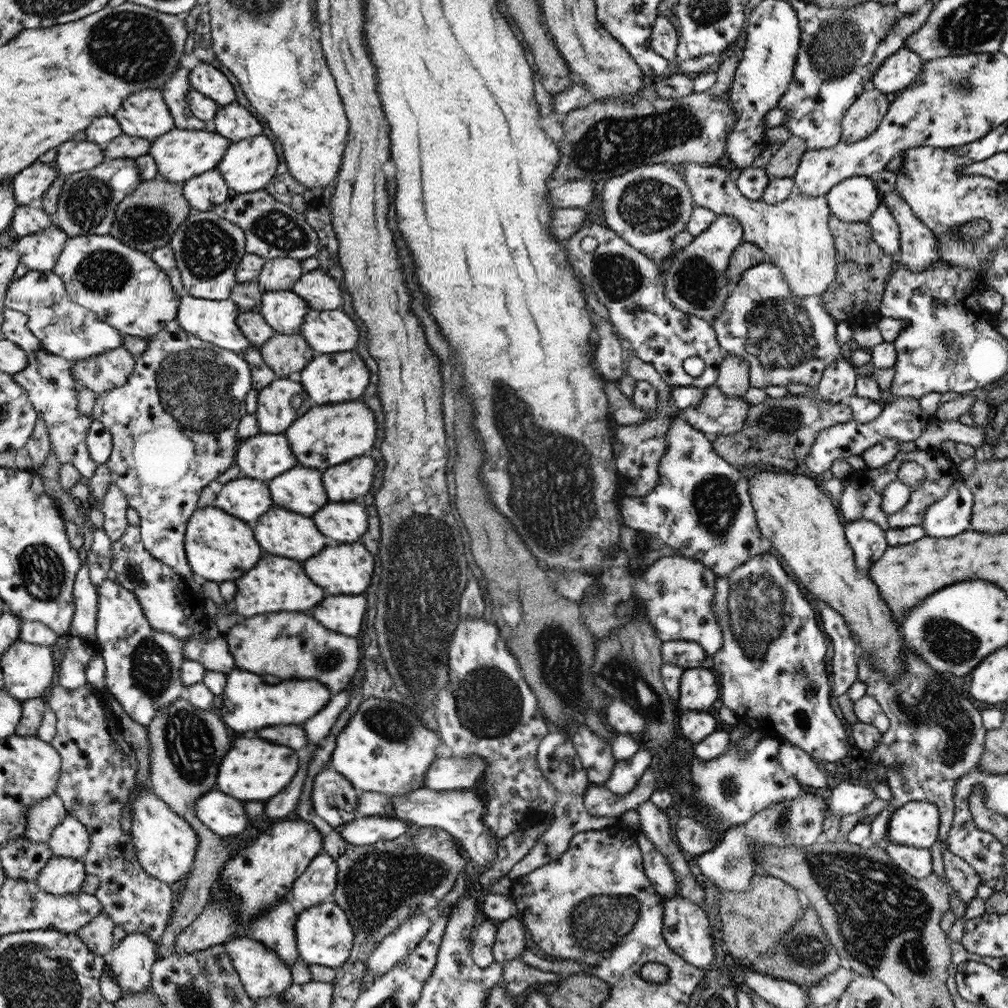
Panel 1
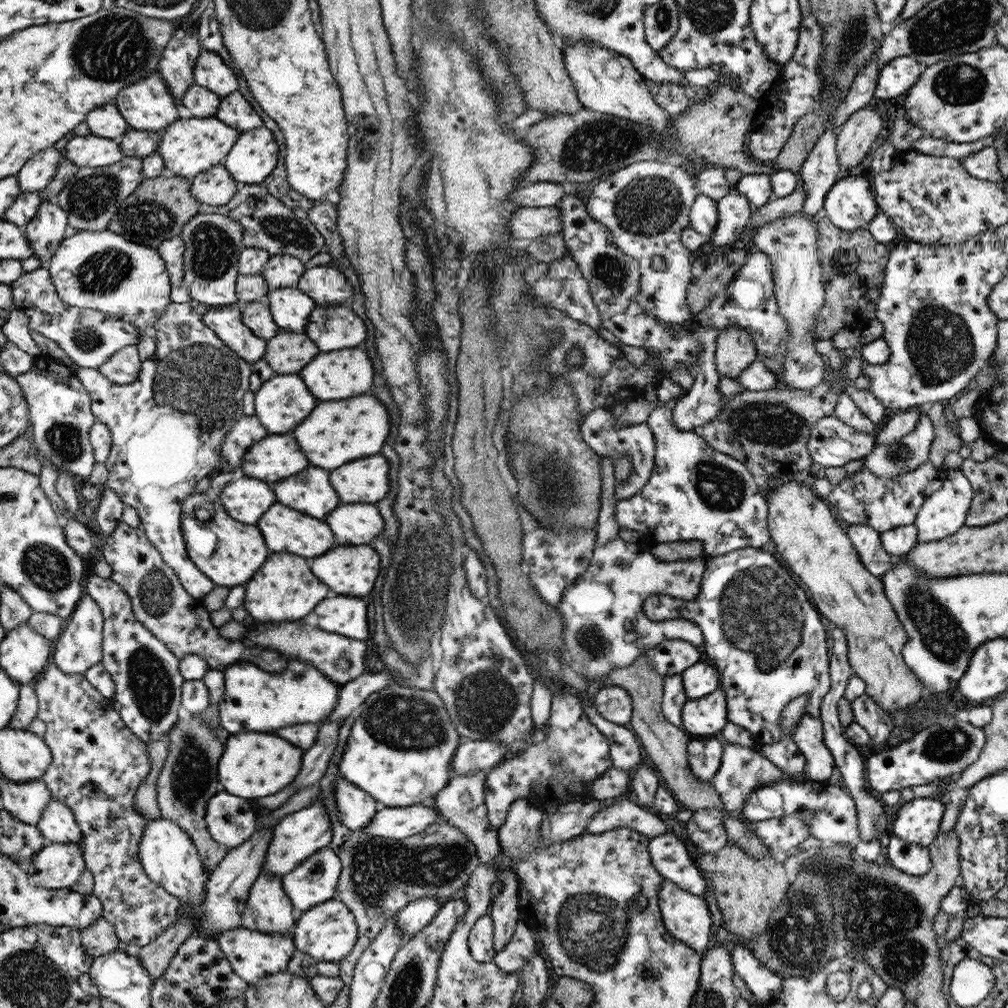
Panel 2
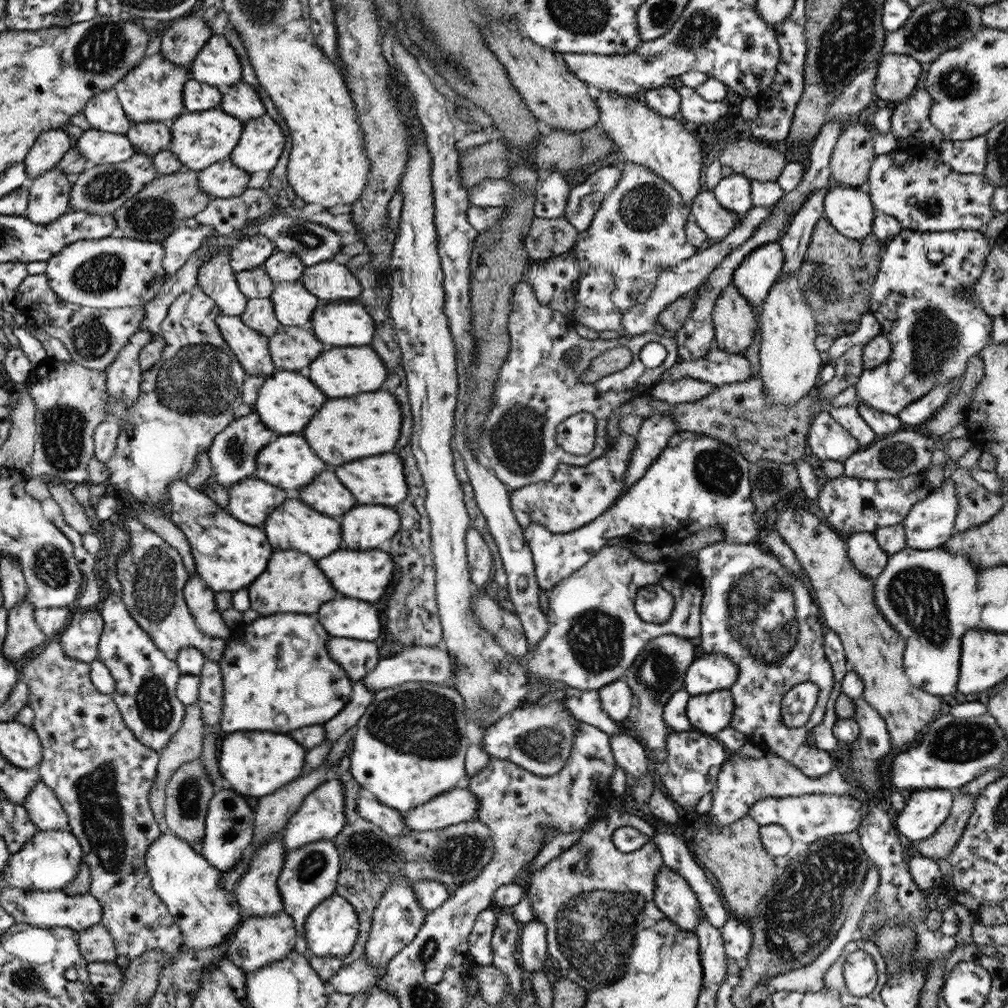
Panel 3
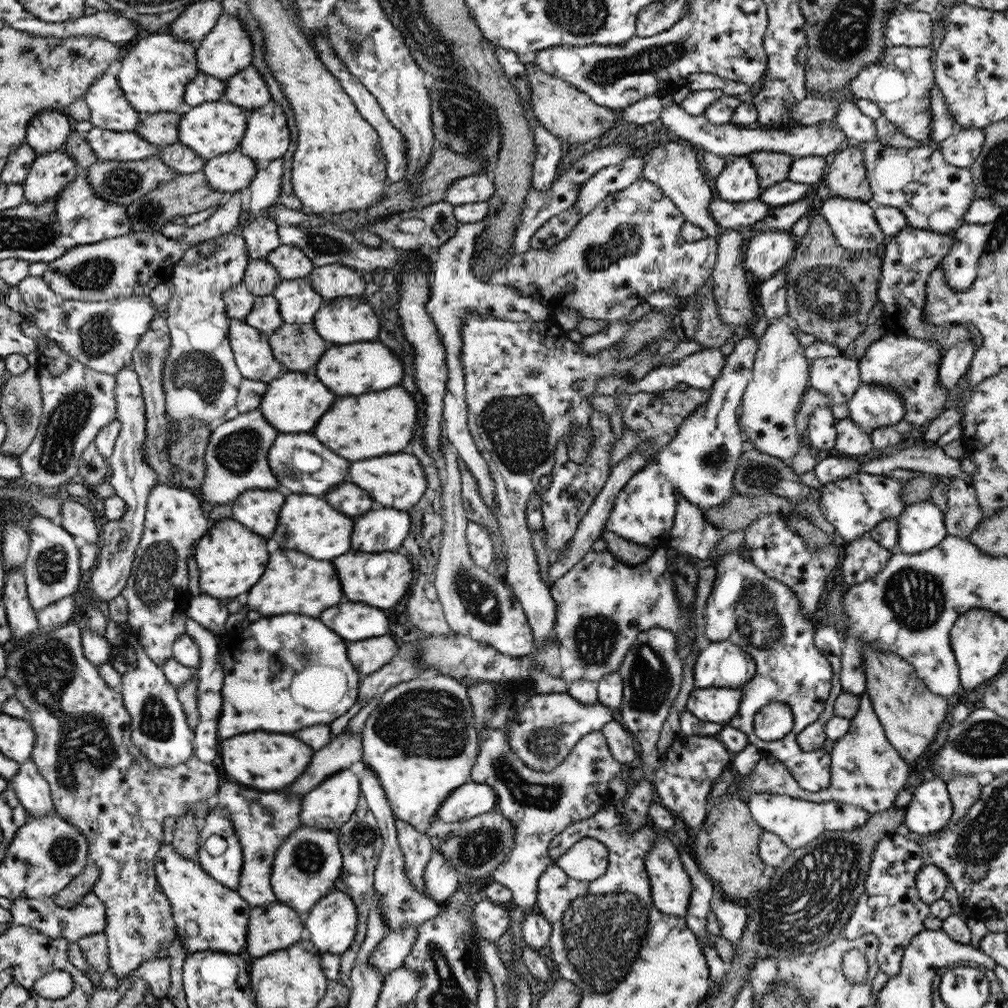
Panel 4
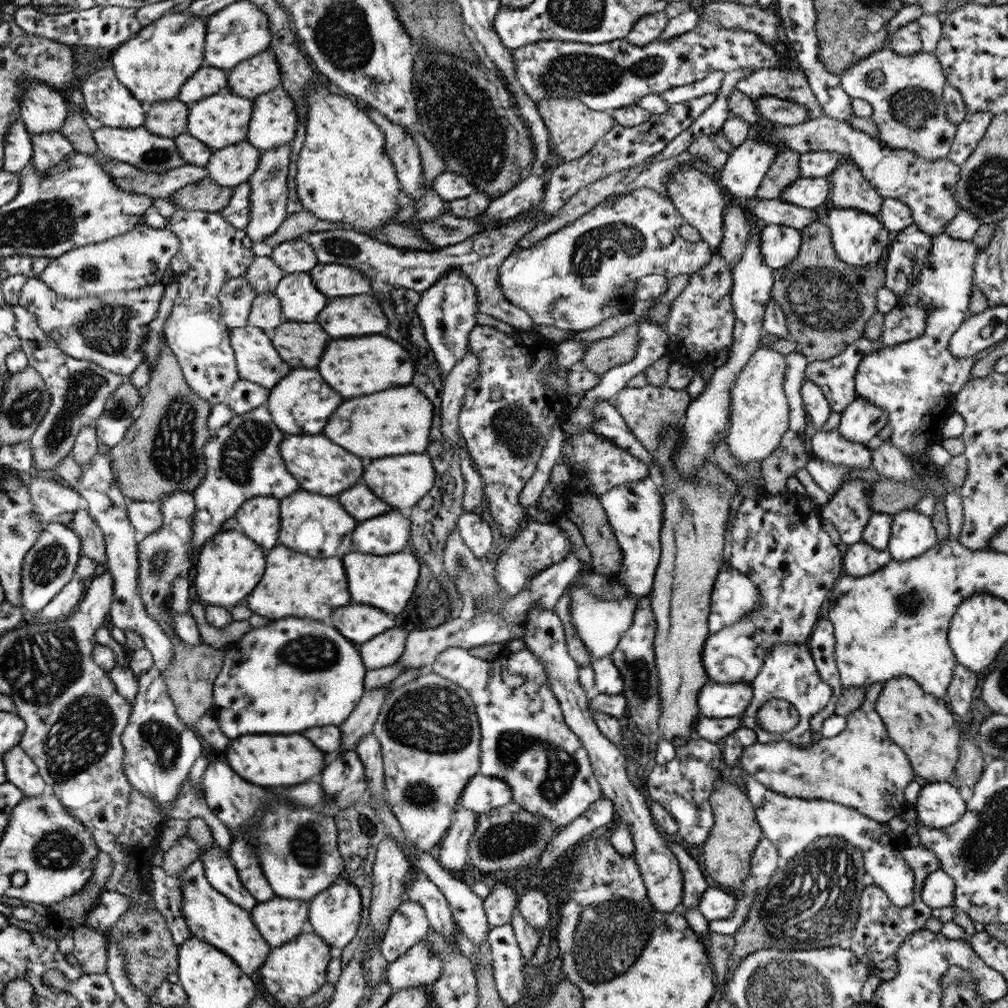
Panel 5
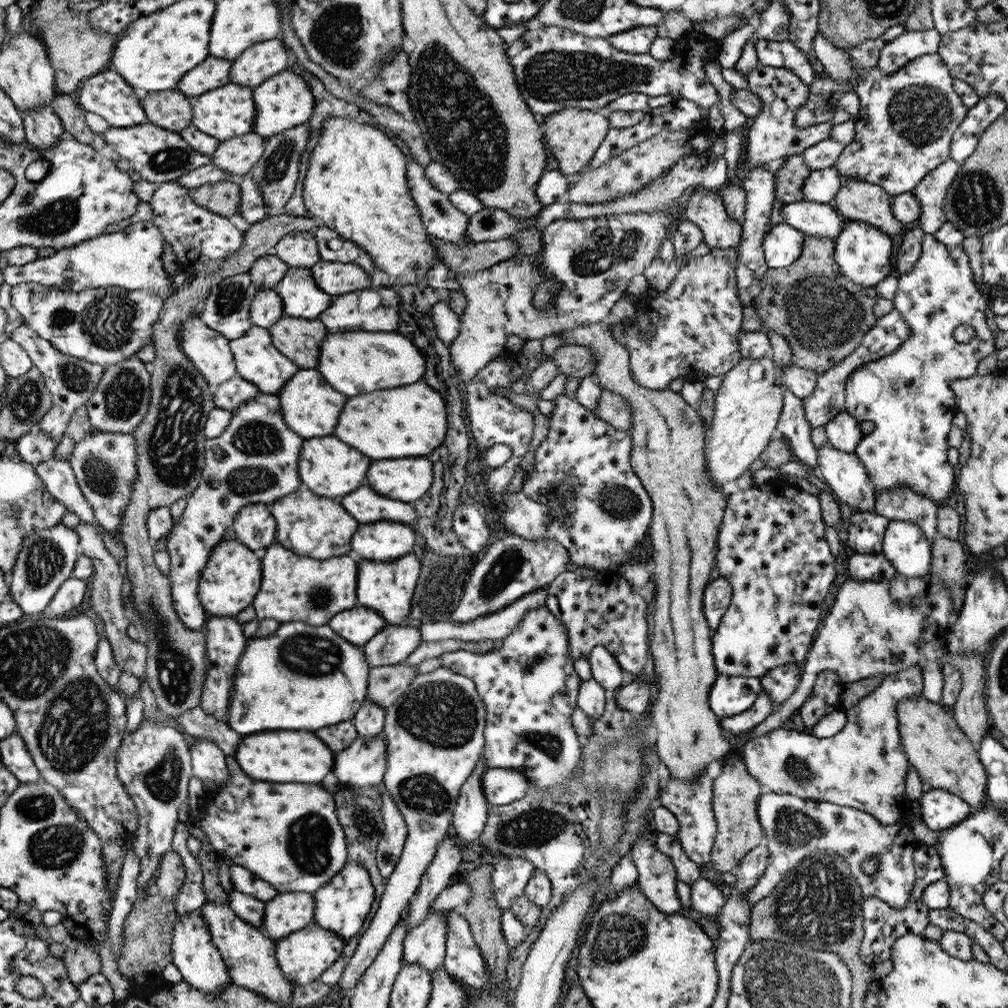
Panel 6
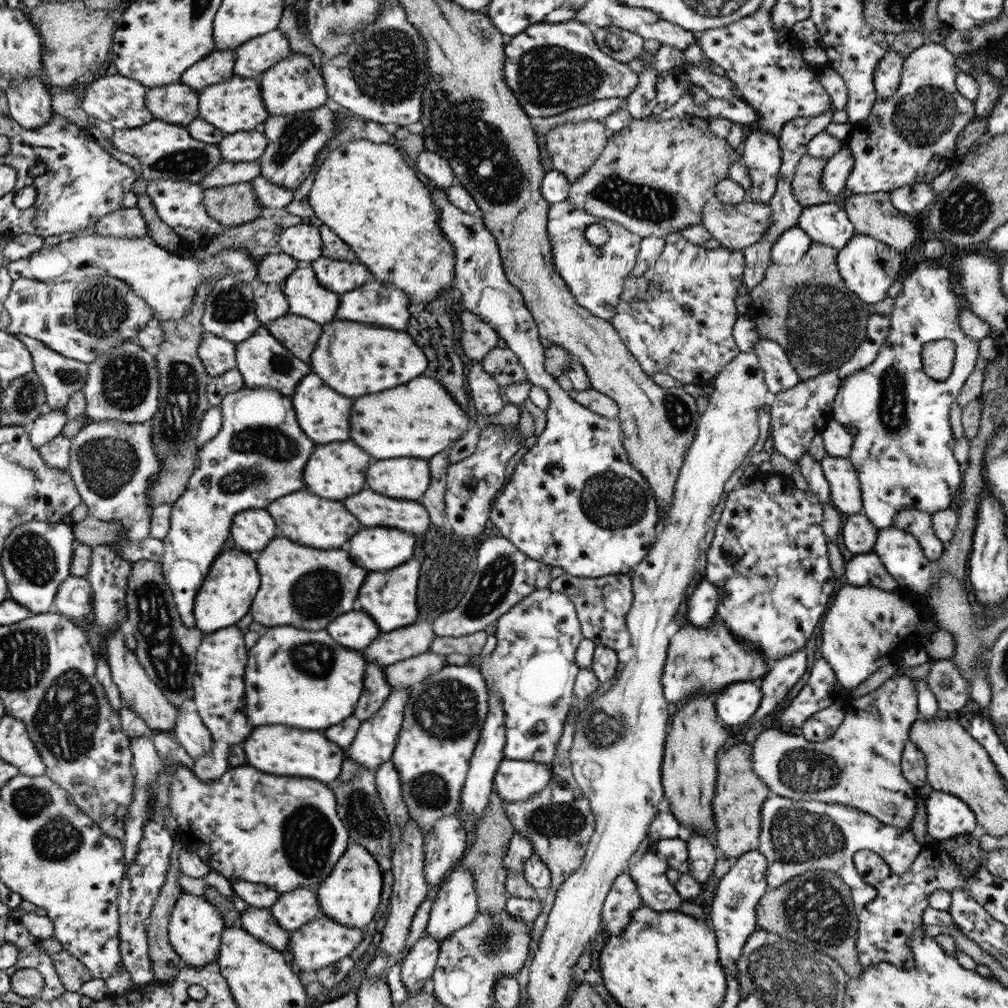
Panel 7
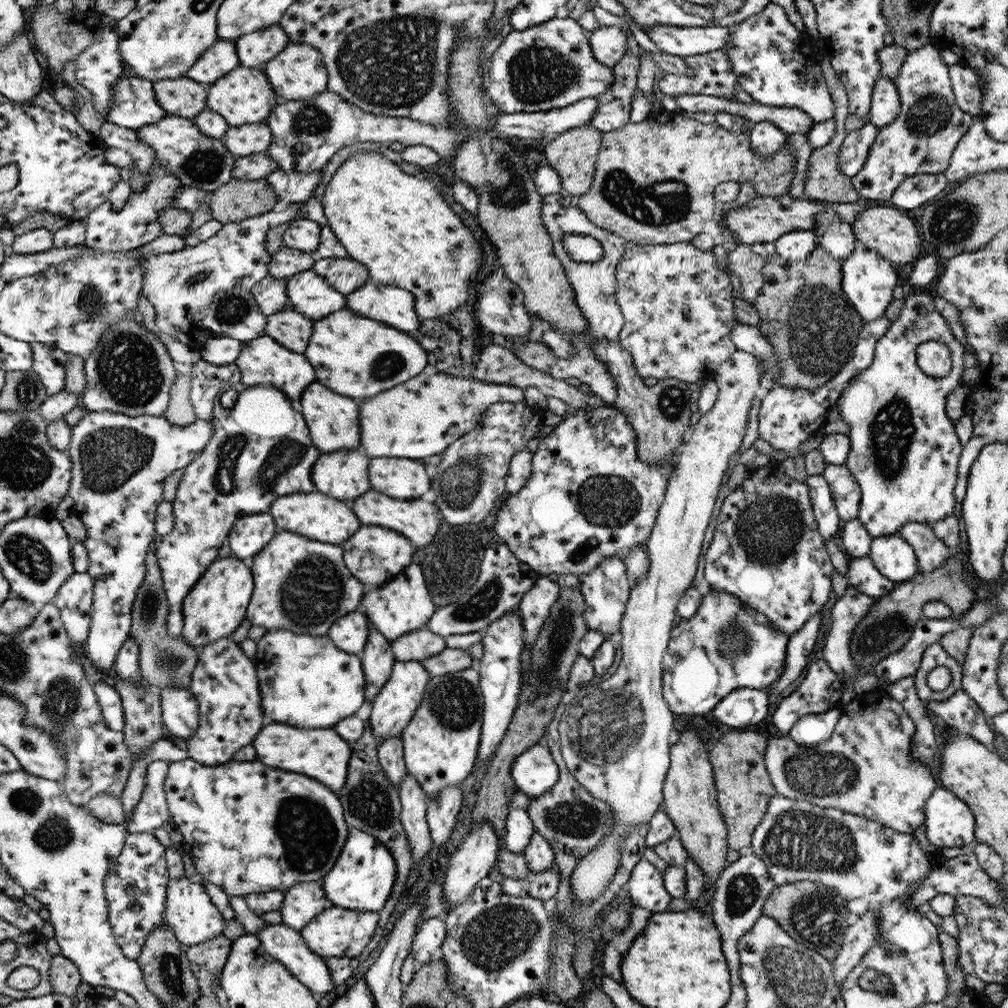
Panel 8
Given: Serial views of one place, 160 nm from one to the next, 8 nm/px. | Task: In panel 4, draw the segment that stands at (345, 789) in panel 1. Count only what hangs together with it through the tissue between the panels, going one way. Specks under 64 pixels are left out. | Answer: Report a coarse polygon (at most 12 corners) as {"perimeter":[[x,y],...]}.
{"perimeter":[[394,818],[410,886],[426,895],[425,866],[434,855],[426,834]]}

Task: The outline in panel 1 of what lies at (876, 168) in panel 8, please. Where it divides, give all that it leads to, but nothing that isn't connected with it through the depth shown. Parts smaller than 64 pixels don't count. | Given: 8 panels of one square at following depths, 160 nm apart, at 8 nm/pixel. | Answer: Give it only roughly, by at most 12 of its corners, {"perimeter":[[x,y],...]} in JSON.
{"perimeter":[[902,47],[876,69],[874,88],[899,94],[916,82],[923,60]]}

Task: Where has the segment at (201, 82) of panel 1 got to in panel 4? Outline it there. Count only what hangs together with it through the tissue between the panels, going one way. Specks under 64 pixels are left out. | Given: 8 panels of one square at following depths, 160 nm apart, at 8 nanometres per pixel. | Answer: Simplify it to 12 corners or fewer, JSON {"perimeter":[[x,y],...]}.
{"perimeter":[[225,12],[197,49],[200,72],[225,82],[249,68],[252,41]]}

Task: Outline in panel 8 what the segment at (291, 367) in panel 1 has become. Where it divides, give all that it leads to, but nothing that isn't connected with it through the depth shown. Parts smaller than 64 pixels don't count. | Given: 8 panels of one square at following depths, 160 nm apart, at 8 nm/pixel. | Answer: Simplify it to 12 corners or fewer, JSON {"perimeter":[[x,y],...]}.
{"perimeter":[[287,307],[267,316],[265,335],[305,355],[314,320]]}

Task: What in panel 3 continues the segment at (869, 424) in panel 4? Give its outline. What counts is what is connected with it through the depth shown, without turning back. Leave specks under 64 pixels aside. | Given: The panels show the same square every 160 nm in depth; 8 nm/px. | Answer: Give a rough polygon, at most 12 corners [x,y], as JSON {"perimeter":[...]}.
{"perimeter":[[902,229],[869,312],[857,399],[897,416],[990,345],[984,230]]}

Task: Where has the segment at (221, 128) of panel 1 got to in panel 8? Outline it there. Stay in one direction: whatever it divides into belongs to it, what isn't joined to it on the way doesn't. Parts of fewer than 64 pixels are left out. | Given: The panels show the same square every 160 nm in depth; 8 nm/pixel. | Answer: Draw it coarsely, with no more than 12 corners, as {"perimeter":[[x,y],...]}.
{"perimeter":[[278,24],[237,38],[240,65],[261,69],[291,41]]}

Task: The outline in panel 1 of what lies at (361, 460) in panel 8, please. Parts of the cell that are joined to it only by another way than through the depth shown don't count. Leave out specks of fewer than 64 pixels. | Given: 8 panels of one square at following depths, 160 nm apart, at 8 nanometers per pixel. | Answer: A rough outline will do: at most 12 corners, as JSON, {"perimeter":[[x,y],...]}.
{"perimeter":[[282,434],[242,441],[241,476],[269,481],[296,466]]}

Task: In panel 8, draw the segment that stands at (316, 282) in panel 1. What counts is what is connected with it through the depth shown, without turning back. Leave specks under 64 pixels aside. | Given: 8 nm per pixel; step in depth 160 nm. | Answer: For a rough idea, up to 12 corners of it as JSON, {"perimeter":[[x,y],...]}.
{"perimeter":[[351,257],[321,258],[311,269],[343,295],[360,289],[368,268]]}

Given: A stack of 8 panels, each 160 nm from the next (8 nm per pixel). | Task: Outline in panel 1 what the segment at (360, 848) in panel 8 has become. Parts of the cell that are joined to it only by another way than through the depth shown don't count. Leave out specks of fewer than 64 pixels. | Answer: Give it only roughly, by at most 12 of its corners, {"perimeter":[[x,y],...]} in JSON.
{"perimeter":[[334,900],[298,914],[298,956],[336,969],[354,946]]}

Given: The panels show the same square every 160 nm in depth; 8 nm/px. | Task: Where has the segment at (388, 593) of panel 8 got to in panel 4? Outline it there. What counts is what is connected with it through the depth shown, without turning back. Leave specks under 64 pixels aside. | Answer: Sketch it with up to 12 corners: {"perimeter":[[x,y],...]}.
{"perimeter":[[396,552],[334,560],[352,602],[397,606],[414,568]]}

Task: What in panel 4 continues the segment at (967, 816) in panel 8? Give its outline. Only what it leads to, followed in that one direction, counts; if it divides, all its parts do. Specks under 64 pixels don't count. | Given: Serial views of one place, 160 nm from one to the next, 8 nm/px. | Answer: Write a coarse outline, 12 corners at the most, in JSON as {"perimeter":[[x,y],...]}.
{"perimeter":[[946,782],[921,783],[903,824],[924,836],[954,814]]}

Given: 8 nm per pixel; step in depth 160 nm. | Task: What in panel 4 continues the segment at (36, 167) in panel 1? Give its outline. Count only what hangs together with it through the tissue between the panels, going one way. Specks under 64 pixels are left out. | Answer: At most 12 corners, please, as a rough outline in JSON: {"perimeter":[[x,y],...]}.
{"perimeter":[[42,108],[26,142],[37,154],[66,144],[74,122],[67,112]]}

